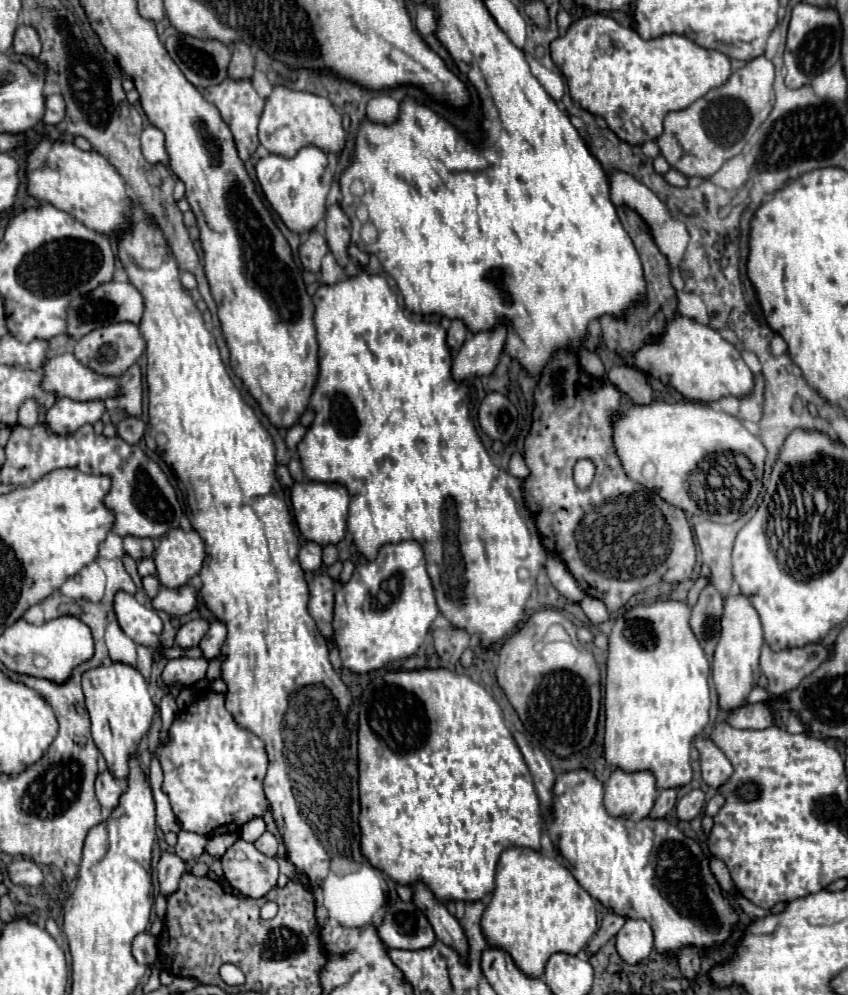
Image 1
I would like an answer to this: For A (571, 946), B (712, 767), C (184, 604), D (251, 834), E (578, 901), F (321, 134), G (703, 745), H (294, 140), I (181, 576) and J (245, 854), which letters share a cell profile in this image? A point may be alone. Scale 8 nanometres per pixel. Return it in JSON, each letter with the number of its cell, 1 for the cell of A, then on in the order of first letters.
{"A":1,"B":2,"C":3,"D":4,"E":1,"F":5,"G":2,"H":5,"I":6,"J":7}

